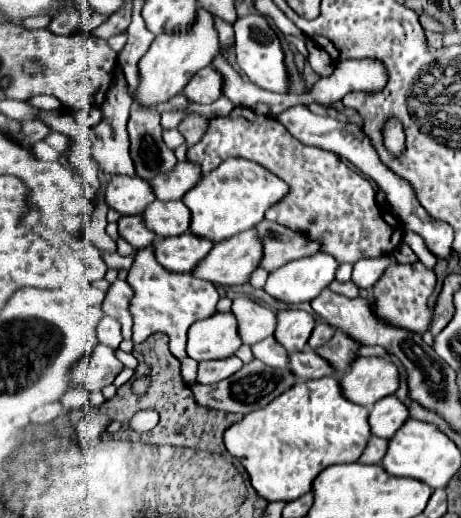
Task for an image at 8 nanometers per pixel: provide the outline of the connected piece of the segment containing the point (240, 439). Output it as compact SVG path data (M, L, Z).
M320 378L298 382L296 388L290 388L288 392L284 392L284 396L278 396L276 400L272 400L272 404L260 408L260 412L250 412L248 416L244 416L244 420L232 424L224 432L224 444L228 452L242 462L242 466L250 474L252 486L256 488L256 492L260 492L260 496L264 496L268 502L290 502L310 492L314 478L324 468L338 462L356 462L362 456L370 436L372 432L368 424L368 410L346 400L336 378Z

